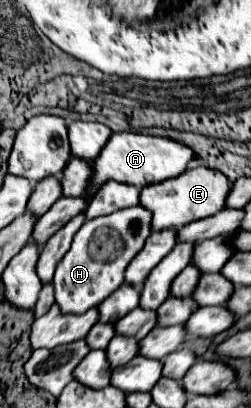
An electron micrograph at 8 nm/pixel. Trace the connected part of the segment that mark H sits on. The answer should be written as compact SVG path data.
M137 205L83 223L71 243L71 249L59 261L53 277L55 303L63 313L85 313L103 303L117 287L123 285L127 265L135 259L151 235L151 217L149 209Z

